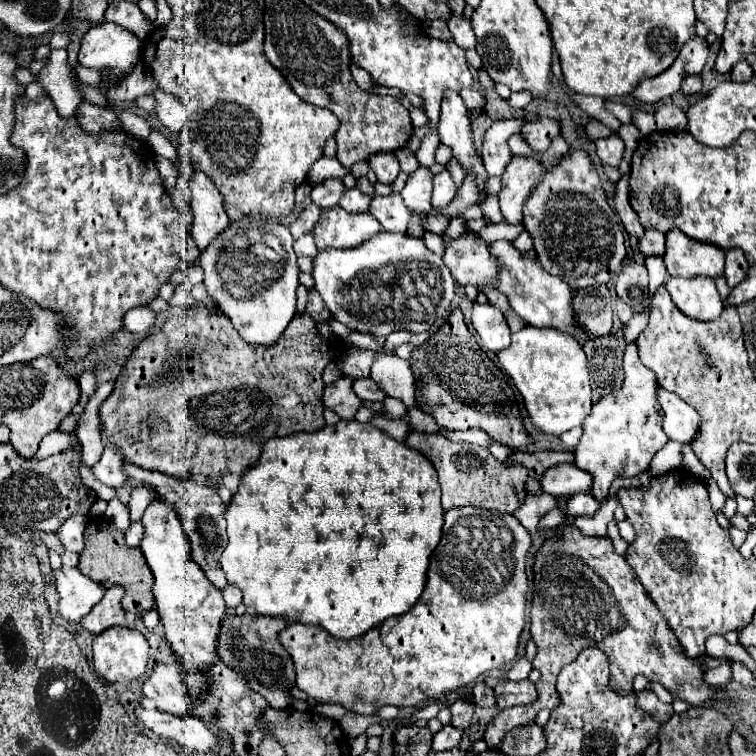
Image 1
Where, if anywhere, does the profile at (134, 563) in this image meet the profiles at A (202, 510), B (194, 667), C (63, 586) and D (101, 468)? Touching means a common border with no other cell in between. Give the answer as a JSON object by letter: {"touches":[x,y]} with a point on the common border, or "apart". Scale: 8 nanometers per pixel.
{"A":"apart","B":{"touches":[151,574]},"C":{"touches":[90,578]},"D":"apart"}

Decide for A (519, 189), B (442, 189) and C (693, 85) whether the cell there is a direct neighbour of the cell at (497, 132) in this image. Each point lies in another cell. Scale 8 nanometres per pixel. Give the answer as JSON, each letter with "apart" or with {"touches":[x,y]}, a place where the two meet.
{"A":{"touches":[506,165]},"B":"apart","C":"apart"}

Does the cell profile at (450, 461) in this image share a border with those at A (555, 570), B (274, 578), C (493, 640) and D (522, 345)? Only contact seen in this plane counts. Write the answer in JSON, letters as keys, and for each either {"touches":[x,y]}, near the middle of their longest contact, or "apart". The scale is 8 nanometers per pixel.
{"A":"apart","B":{"touches":[433,467]},"C":{"touches":[480,508]},"D":"apart"}

